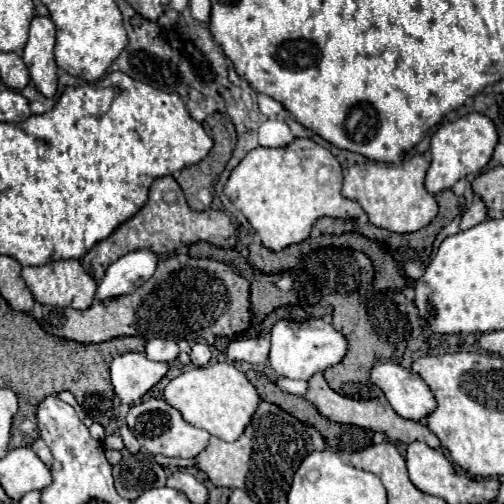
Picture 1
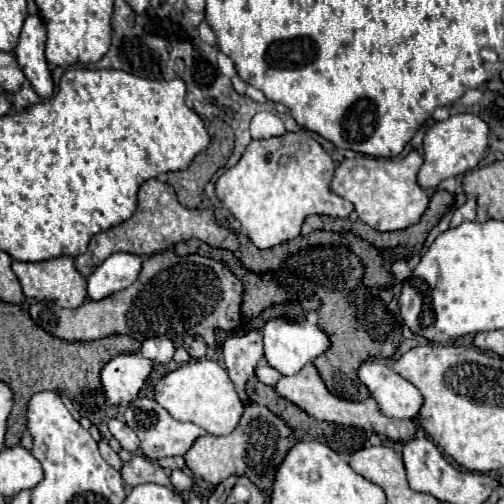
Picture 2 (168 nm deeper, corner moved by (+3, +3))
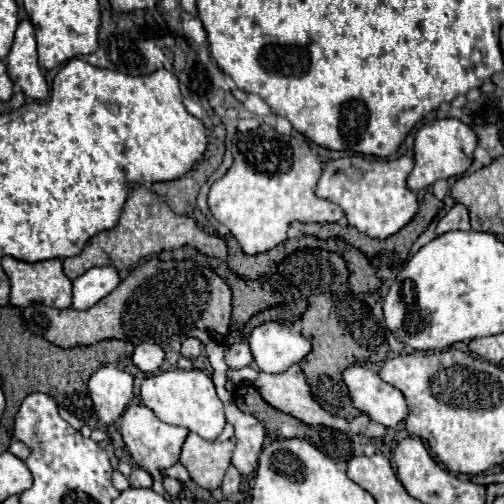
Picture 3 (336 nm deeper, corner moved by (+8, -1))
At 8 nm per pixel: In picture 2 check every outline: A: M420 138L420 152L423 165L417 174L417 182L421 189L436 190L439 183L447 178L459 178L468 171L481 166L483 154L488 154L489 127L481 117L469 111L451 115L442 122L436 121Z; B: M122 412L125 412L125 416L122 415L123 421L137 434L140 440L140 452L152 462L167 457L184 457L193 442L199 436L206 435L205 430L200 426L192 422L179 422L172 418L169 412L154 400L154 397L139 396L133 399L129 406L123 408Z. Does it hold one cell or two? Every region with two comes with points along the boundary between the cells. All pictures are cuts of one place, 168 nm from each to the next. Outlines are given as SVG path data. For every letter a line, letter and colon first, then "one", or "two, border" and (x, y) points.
A: one
B: one

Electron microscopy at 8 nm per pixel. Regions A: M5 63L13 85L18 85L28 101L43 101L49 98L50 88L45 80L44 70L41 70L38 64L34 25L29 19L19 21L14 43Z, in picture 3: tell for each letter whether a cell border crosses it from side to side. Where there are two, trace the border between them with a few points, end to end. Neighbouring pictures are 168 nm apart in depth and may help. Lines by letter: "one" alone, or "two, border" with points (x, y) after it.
A: one

